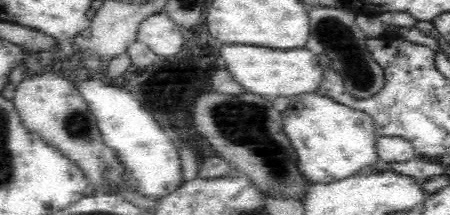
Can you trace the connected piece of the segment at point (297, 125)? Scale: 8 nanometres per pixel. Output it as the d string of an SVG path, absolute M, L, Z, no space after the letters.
M314 92L291 95L288 99L287 108L280 113L281 125L296 151L295 167L305 181L337 182L356 174L361 167L376 164L376 135L368 114Z

